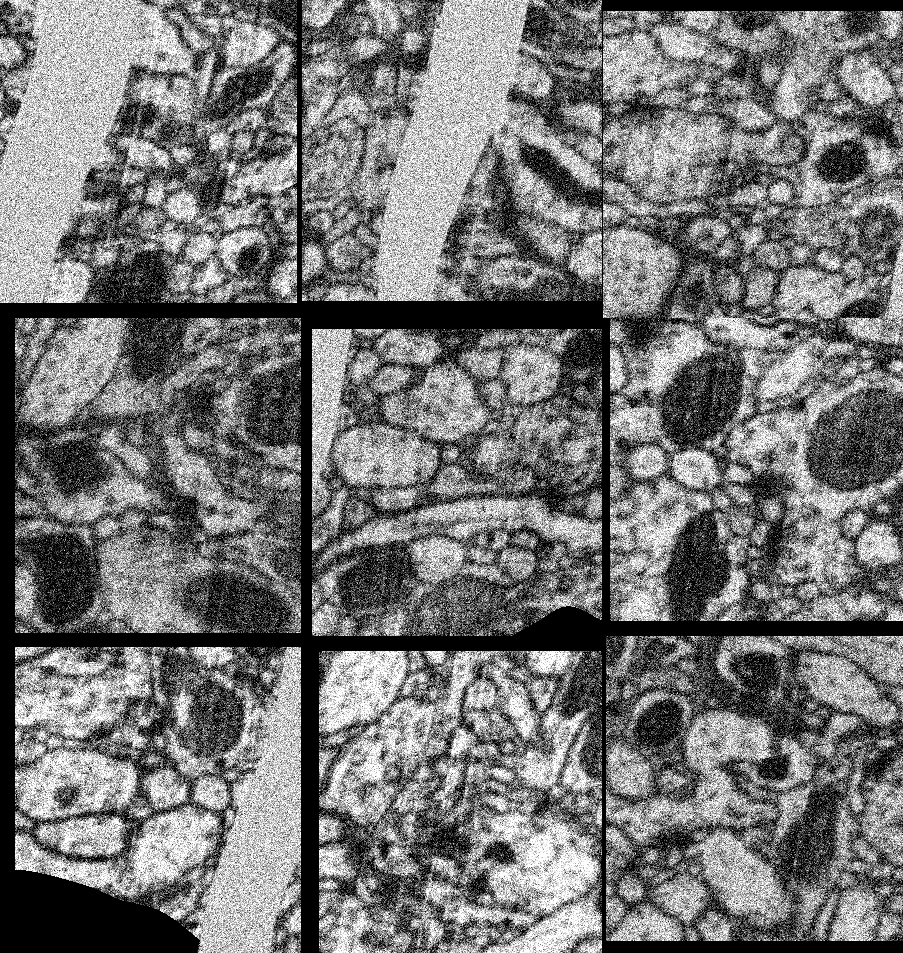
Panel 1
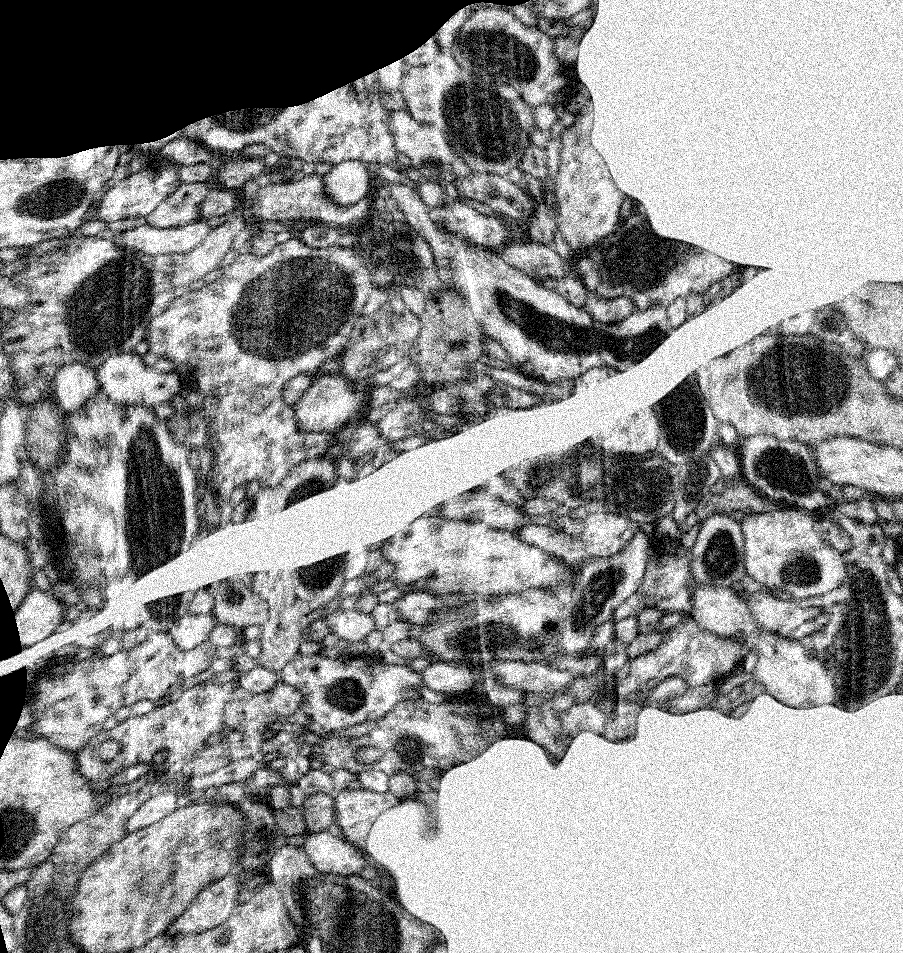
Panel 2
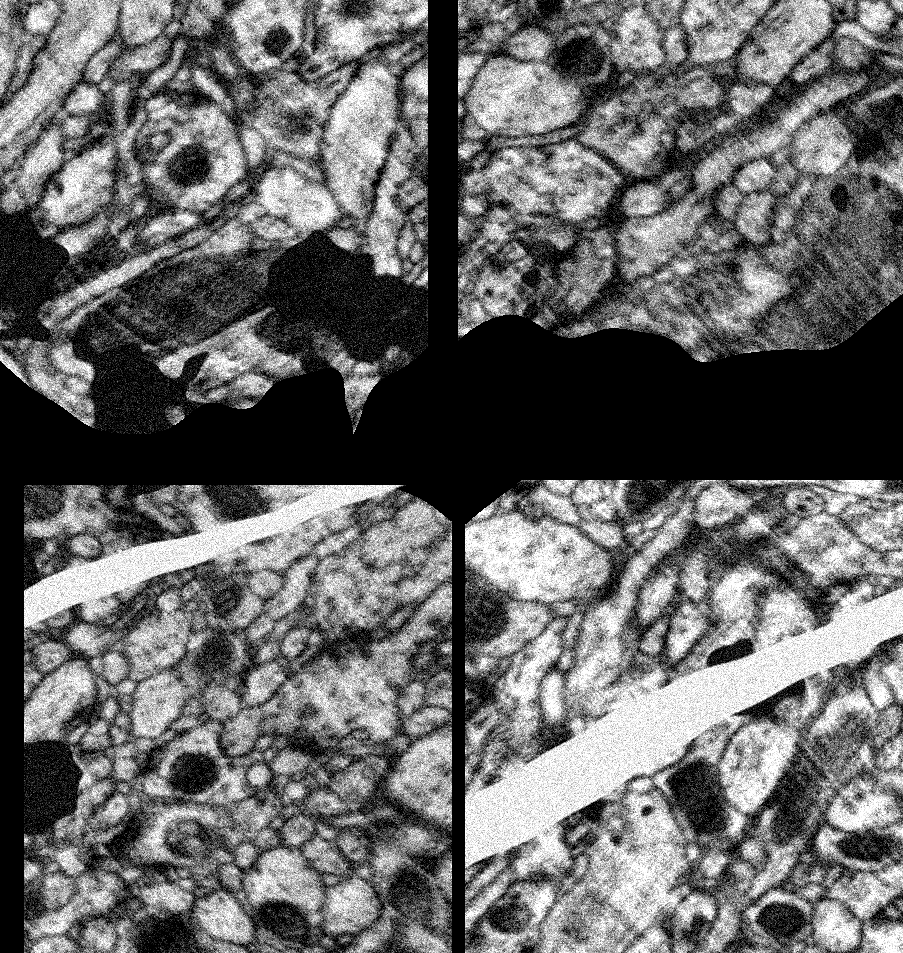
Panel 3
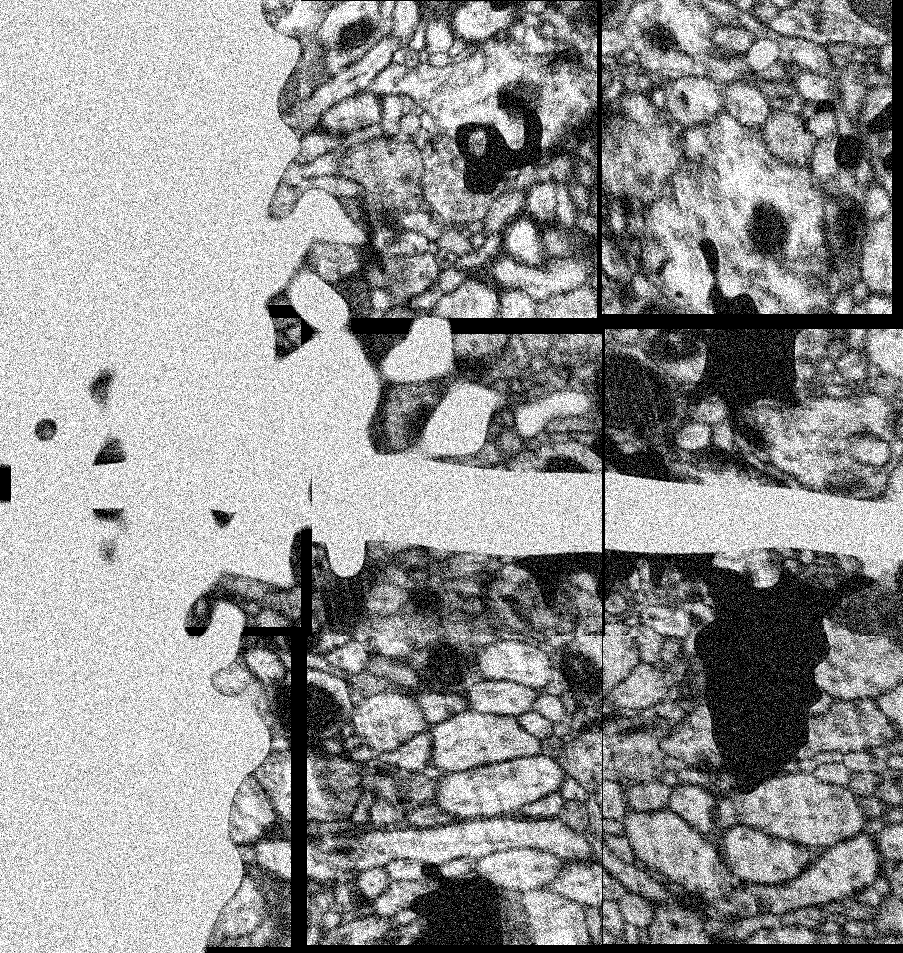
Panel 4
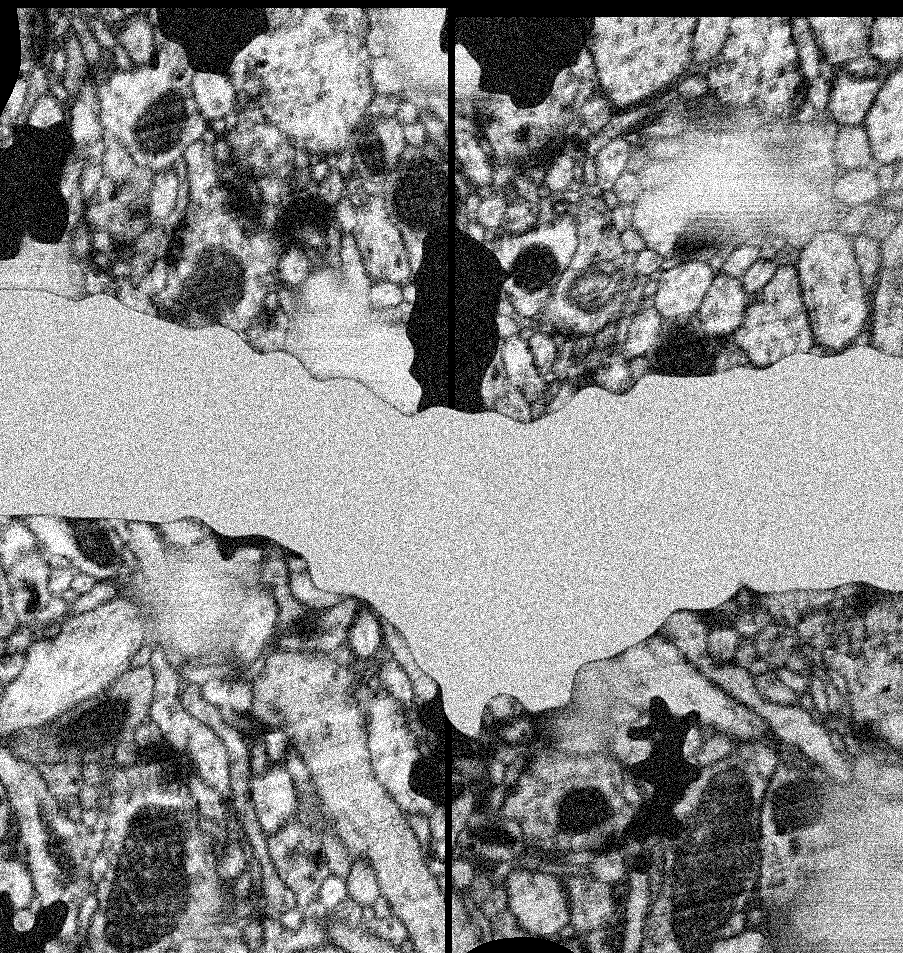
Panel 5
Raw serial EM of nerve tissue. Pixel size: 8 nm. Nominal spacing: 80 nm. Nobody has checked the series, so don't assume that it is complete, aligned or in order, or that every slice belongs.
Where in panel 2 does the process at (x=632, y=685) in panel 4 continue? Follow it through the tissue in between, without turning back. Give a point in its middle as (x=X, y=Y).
(x=328, y=853)

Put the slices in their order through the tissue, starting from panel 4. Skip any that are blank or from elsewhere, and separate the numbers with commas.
4, 5, 3, 1, 2

